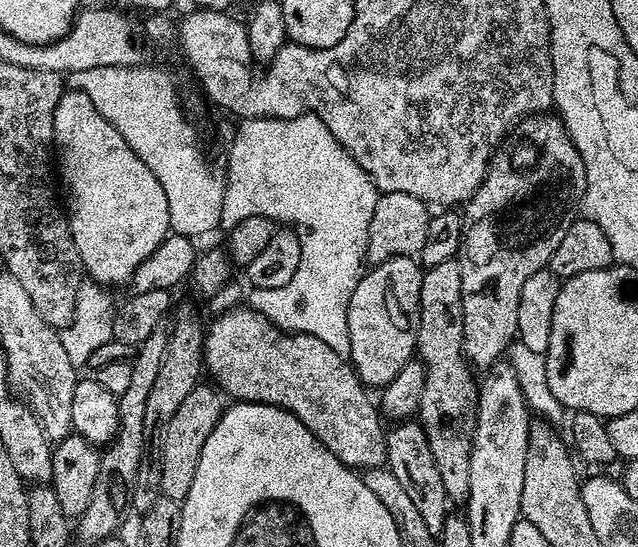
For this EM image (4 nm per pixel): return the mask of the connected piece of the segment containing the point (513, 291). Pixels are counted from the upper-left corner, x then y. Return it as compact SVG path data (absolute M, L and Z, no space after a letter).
M549 111L536 112L519 120L510 129L505 140L501 141L494 149L494 155L490 157L490 165L486 167L484 178L472 194L472 198L467 200L461 209L462 214L462 245L458 248L457 262L462 275L462 349L466 352L467 361L475 369L489 369L490 365L497 364L503 359L508 347L516 340L518 334L518 307L520 306L520 290L524 290L524 282L536 274L536 270L547 267L556 254L556 246L560 246L564 234L568 234L568 226L576 219L576 209L581 205L582 195L586 189L586 167L568 134L566 125L562 123L562 117L551 114Z

